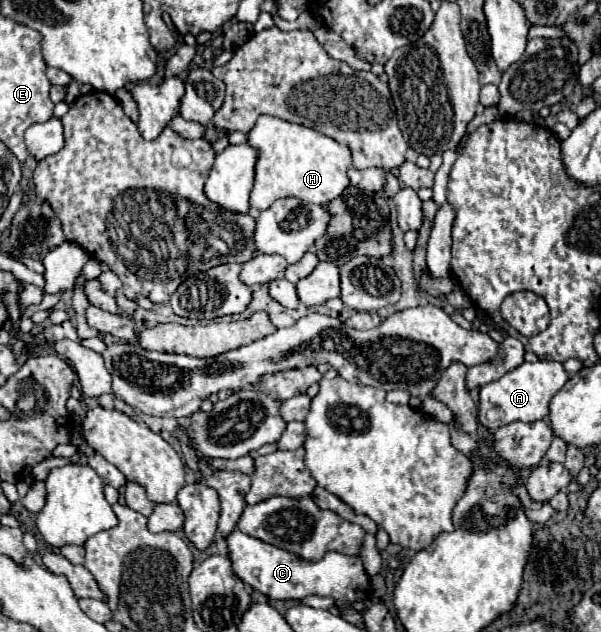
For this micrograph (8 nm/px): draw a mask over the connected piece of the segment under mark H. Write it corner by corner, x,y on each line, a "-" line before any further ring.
262,115
256,127
248,133
248,143
260,151
254,189
250,193
250,207
258,211
268,209
276,199
282,197
298,197
308,203
328,205
350,185
346,175
346,171
352,167
350,147
310,127
272,115

